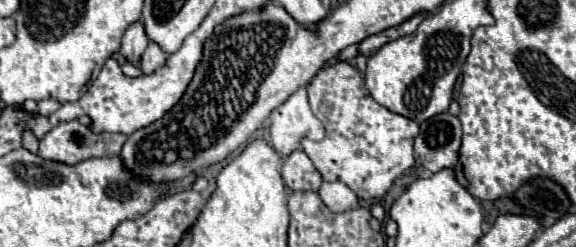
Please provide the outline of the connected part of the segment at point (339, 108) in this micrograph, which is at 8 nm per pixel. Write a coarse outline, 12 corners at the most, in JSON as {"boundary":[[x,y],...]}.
{"boundary":[[347,62],[307,86],[323,180],[383,198],[419,124],[377,104]]}

